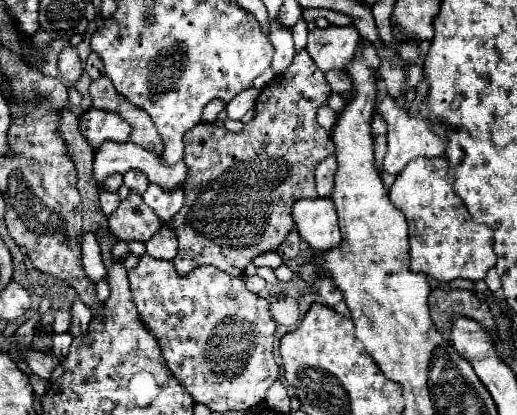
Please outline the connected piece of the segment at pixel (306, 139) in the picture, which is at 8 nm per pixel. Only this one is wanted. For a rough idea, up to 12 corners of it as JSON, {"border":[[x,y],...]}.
{"border":[[305,50],[233,134],[185,134],[175,270],[241,276],[317,198],[331,88]]}

